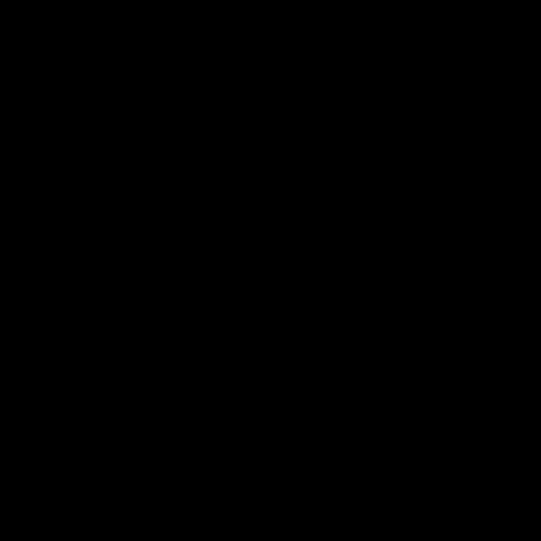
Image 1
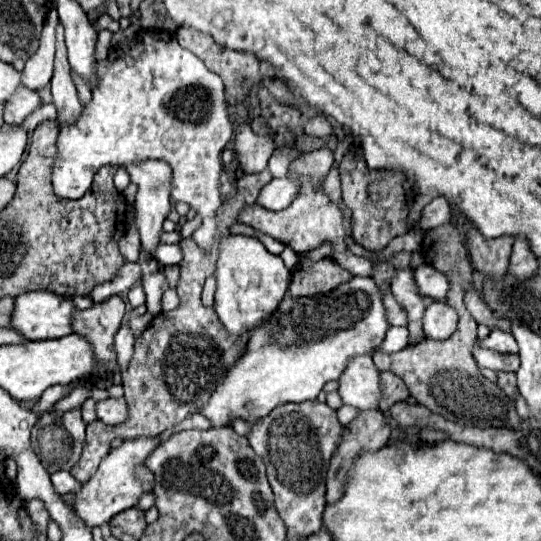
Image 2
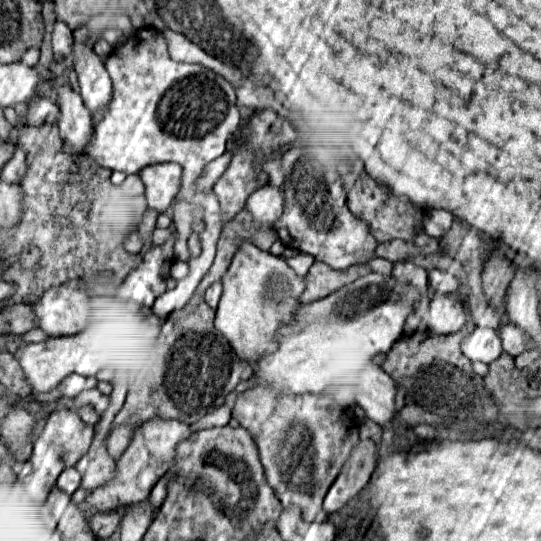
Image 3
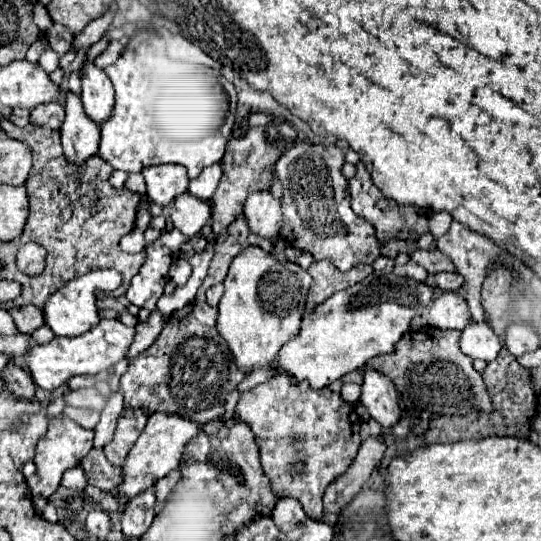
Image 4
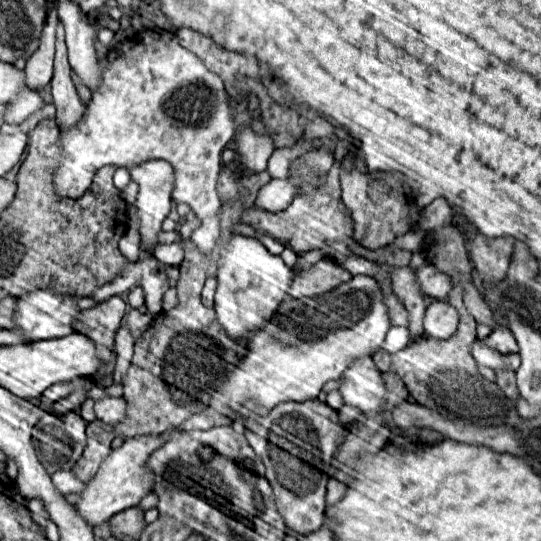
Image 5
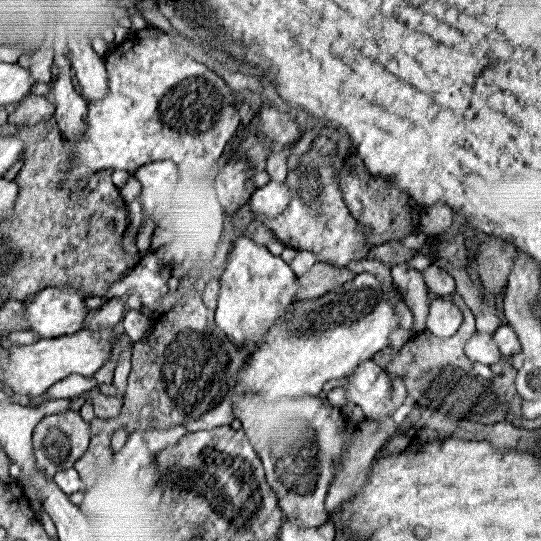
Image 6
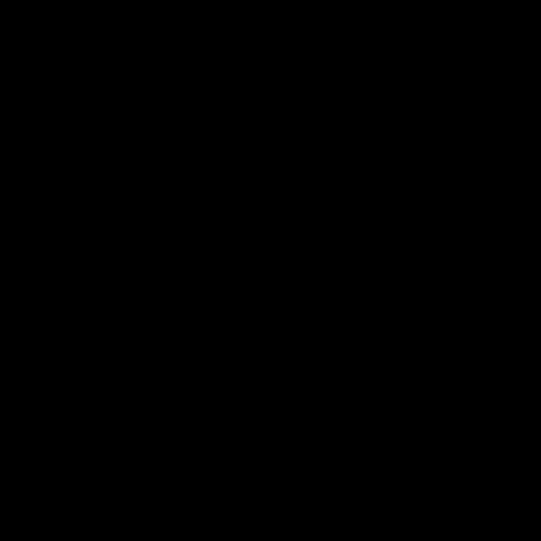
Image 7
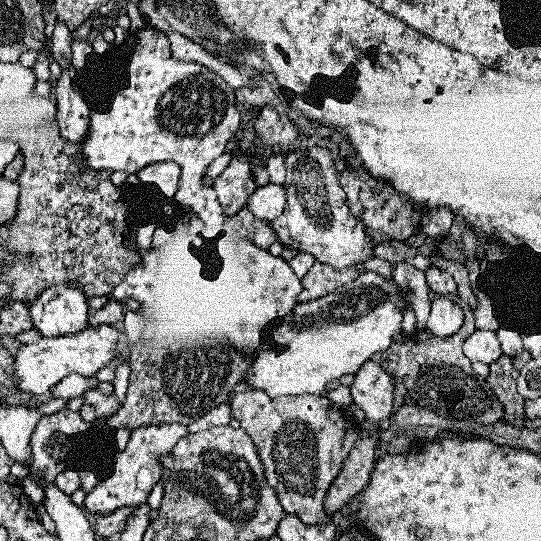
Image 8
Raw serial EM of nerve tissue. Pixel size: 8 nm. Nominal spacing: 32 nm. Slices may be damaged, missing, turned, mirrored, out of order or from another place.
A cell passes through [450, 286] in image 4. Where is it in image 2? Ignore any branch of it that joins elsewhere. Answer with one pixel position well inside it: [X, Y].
[430, 283]

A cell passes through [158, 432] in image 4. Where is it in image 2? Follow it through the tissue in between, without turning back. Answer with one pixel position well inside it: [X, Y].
[113, 489]

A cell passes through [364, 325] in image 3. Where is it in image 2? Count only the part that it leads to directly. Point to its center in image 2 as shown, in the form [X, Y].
[302, 344]

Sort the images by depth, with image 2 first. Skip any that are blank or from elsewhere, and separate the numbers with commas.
2, 5, 6, 8, 3, 4

